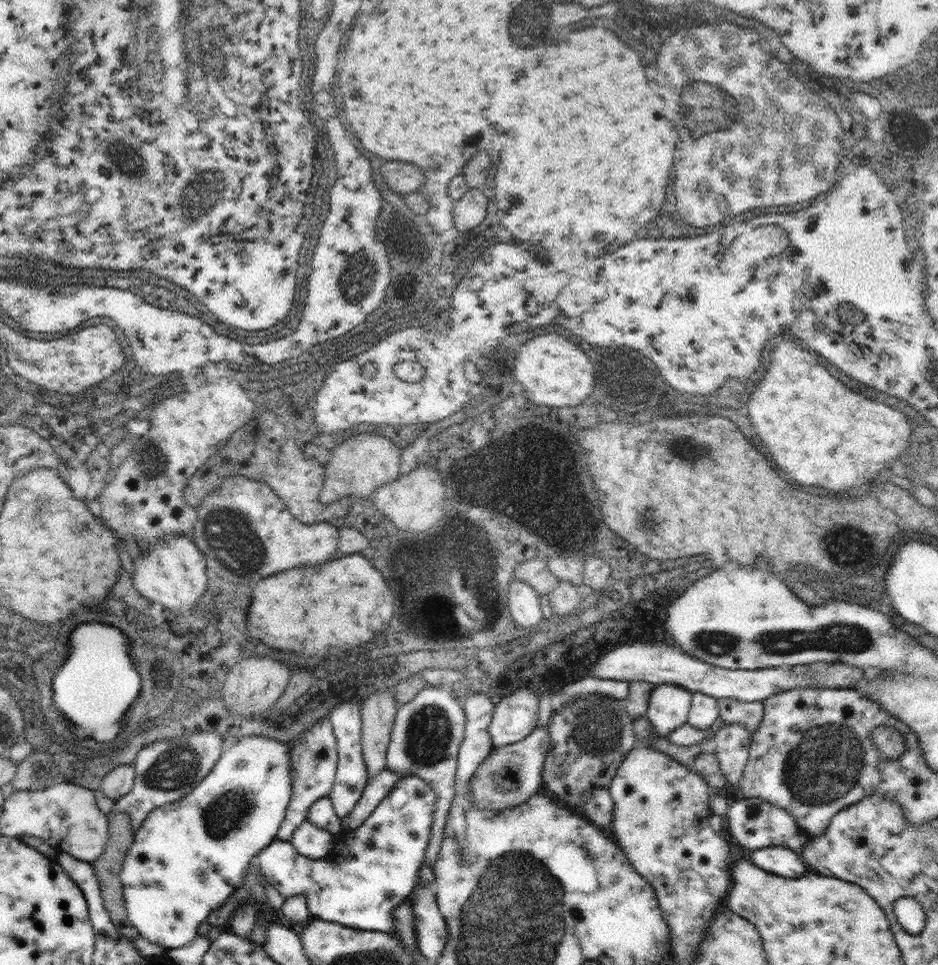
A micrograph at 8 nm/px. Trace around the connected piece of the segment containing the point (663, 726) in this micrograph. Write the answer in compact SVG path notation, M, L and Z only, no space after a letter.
M675 684L651 686L645 718L651 722L659 738L665 738L669 732L687 722L691 696L693 694L689 690Z

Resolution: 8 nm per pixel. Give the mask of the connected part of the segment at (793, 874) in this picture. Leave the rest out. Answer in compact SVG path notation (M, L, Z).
M771 846L751 852L751 862L767 872L773 872L783 878L801 878L807 872L803 858L783 846Z

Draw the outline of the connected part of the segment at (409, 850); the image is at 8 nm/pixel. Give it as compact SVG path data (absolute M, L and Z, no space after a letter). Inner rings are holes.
M417 776L399 778L391 792L377 804L373 814L355 828L353 832L341 832L335 836L335 848L325 858L307 858L299 854L291 842L273 840L265 850L257 854L261 872L285 900L293 896L303 896L307 910L313 920L335 922L343 926L351 926L357 930L379 930L393 934L395 932L395 910L407 902L413 892L415 878L423 868L423 852L429 844L429 828L433 822L435 808L435 792Z

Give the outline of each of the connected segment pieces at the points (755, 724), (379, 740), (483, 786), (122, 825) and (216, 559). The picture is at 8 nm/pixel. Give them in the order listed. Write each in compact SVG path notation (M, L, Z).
M717 700L719 718L725 724L743 724L745 730L753 736L757 734L763 720L761 702L737 702L737 700Z
M385 692L371 694L361 704L361 758L367 768L367 784L385 770L387 746L391 742L391 730L397 712L395 698Z
M535 728L525 740L501 746L499 750L493 748L493 752L479 764L471 778L471 788L473 788L473 800L477 806L483 810L503 810L503 808L513 808L517 804L523 804L529 800L537 790L543 788L543 778L541 778L541 768L545 760L545 752L549 748L549 732L545 728Z
M125 814L113 816L113 818L109 820L107 836L109 836L109 840L107 840L107 844L105 844L103 856L97 858L91 866L93 866L95 874L97 874L97 882L99 882L99 886L101 886L101 898L103 898L103 902L105 902L105 910L109 912L113 926L117 926L117 930L119 930L125 938L129 938L131 942L135 942L141 934L139 934L139 930L137 930L137 928L129 922L129 918L127 918L127 908L125 908L125 900L123 900L123 884L121 884L121 868L123 868L125 858L129 856L129 850L131 850L131 846L133 846L133 838L135 838L133 830L129 828L129 818L127 818Z
M243 476L227 478L197 508L193 542L205 558L205 564L217 578L233 584L255 586L271 574L317 568L337 556L339 528L327 522L307 526L299 522L279 496L263 482Z

